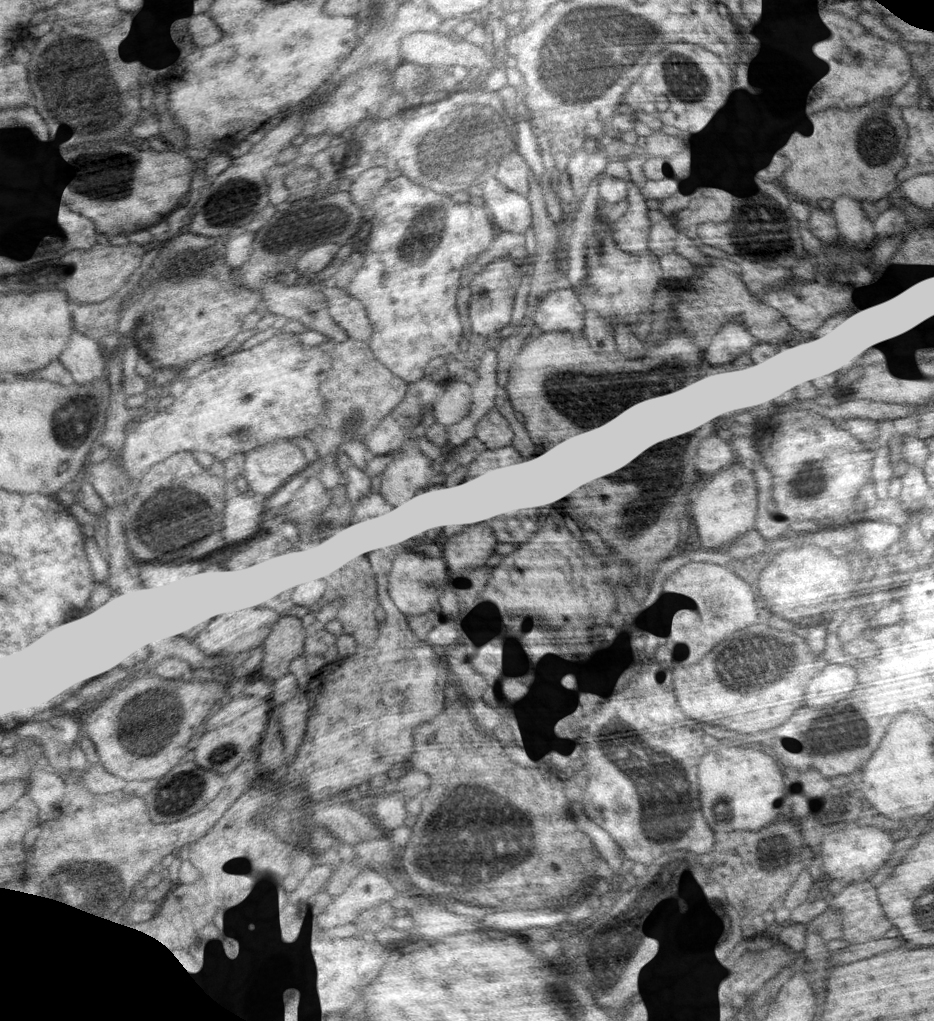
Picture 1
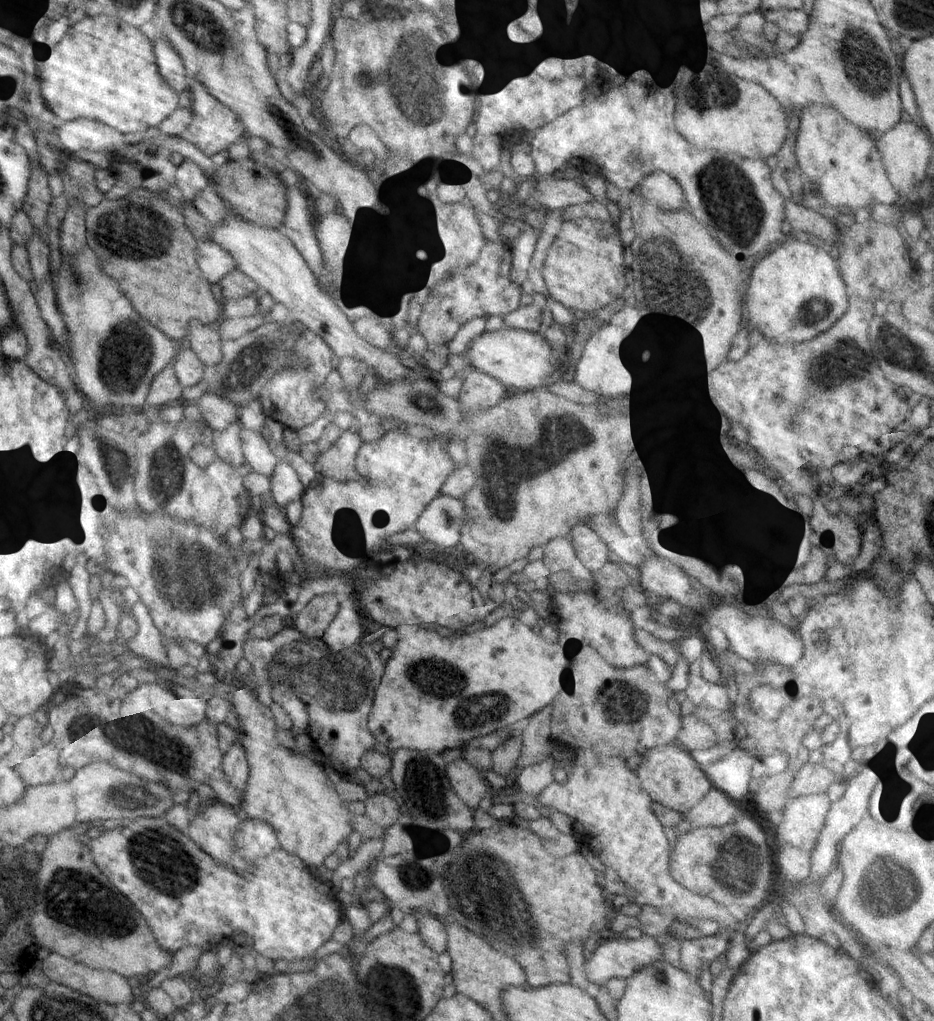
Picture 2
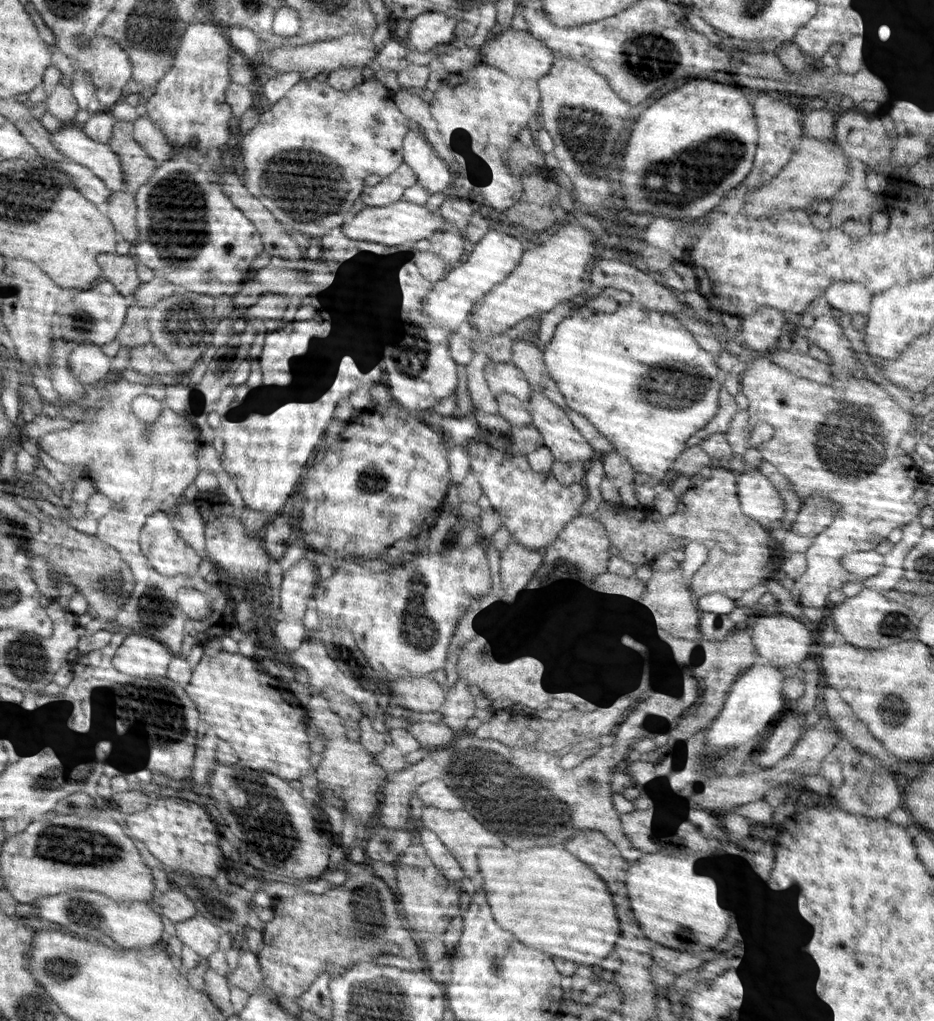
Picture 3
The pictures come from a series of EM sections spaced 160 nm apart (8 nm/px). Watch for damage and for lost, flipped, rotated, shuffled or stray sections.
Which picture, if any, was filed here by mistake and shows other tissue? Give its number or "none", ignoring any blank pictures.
none

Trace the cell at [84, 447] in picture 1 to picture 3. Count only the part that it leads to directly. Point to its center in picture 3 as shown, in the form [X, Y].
[678, 898]

